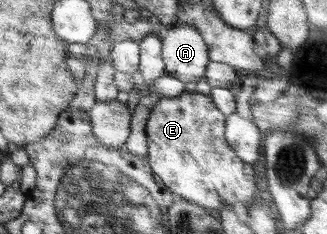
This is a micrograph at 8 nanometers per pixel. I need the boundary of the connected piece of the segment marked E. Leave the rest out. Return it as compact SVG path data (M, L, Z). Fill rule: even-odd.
M185 92L172 98L162 97L152 106L152 112L146 122L147 159L151 169L160 176L170 193L195 202L208 212L212 209L220 212L226 205L243 210L258 203L254 164L248 164L236 156L234 149L225 139L225 124L225 118L220 110L216 109L212 97L196 92Z

